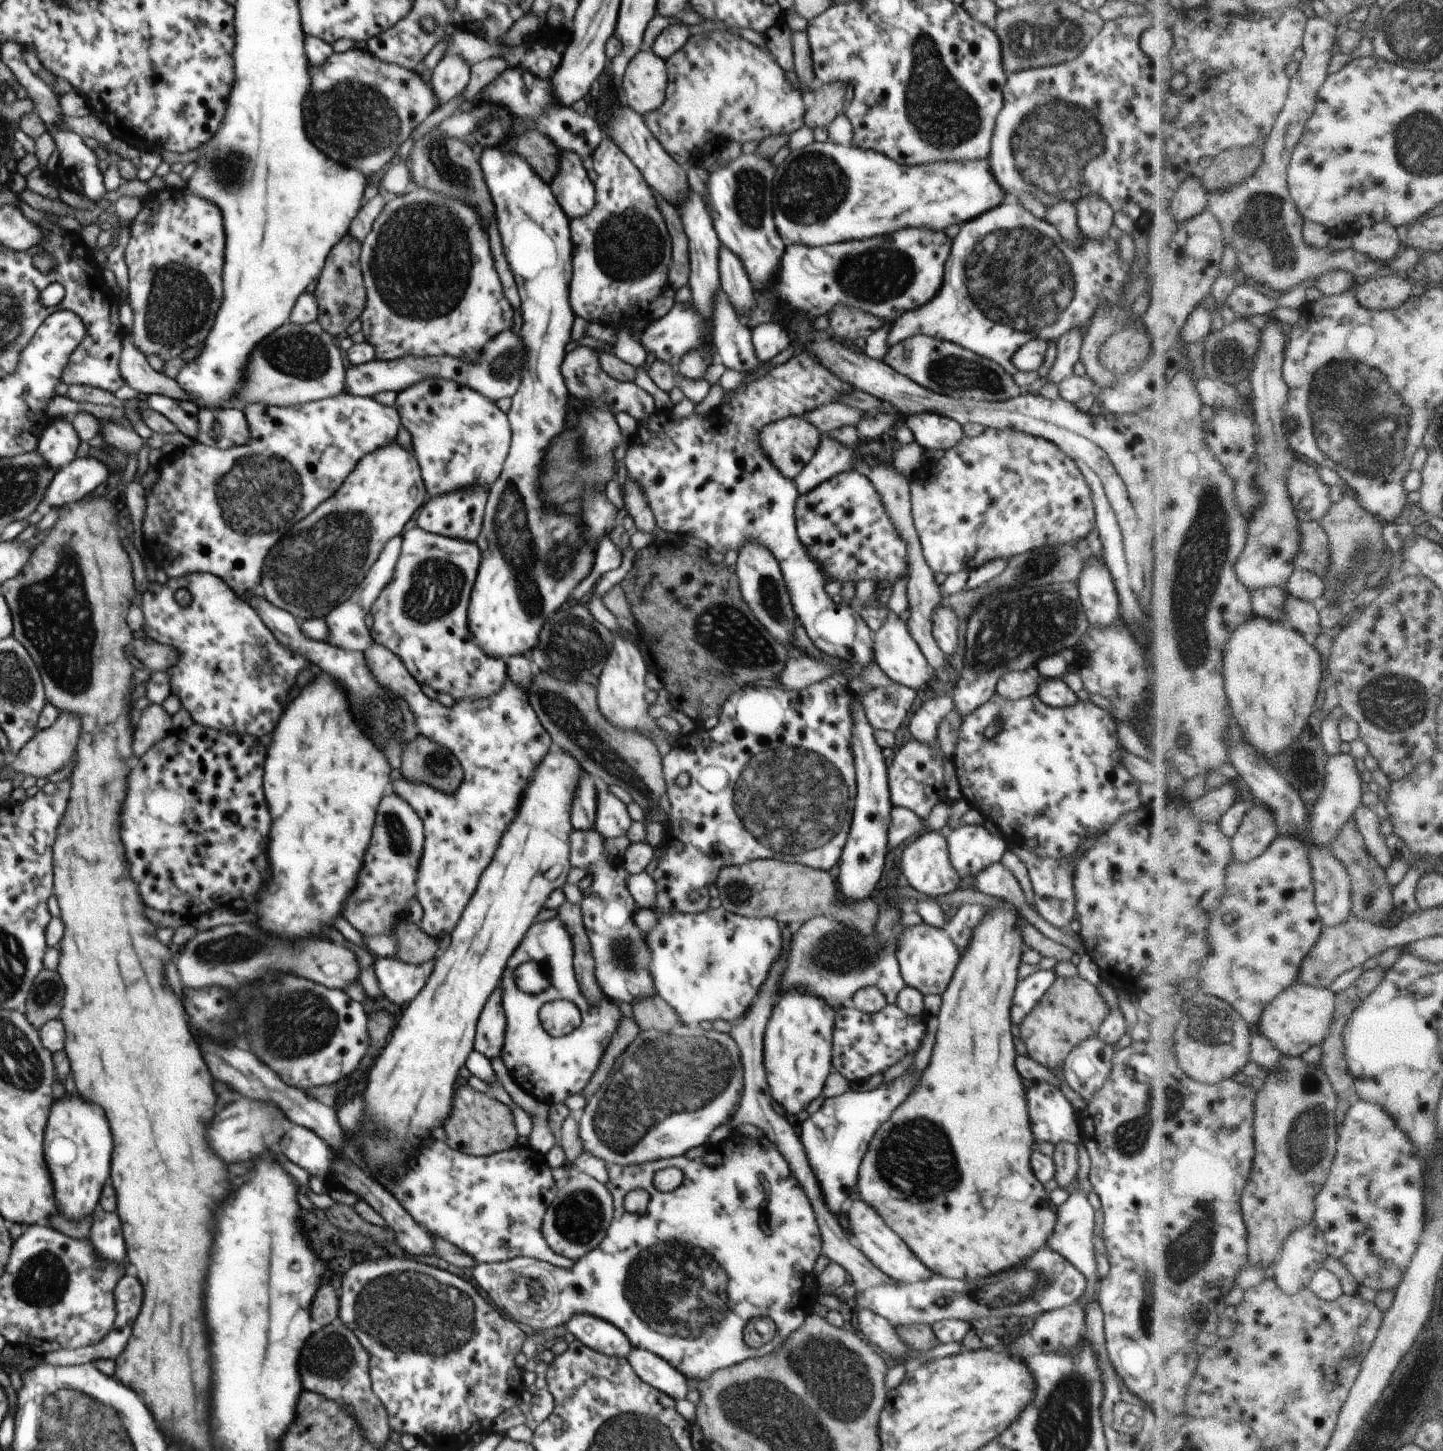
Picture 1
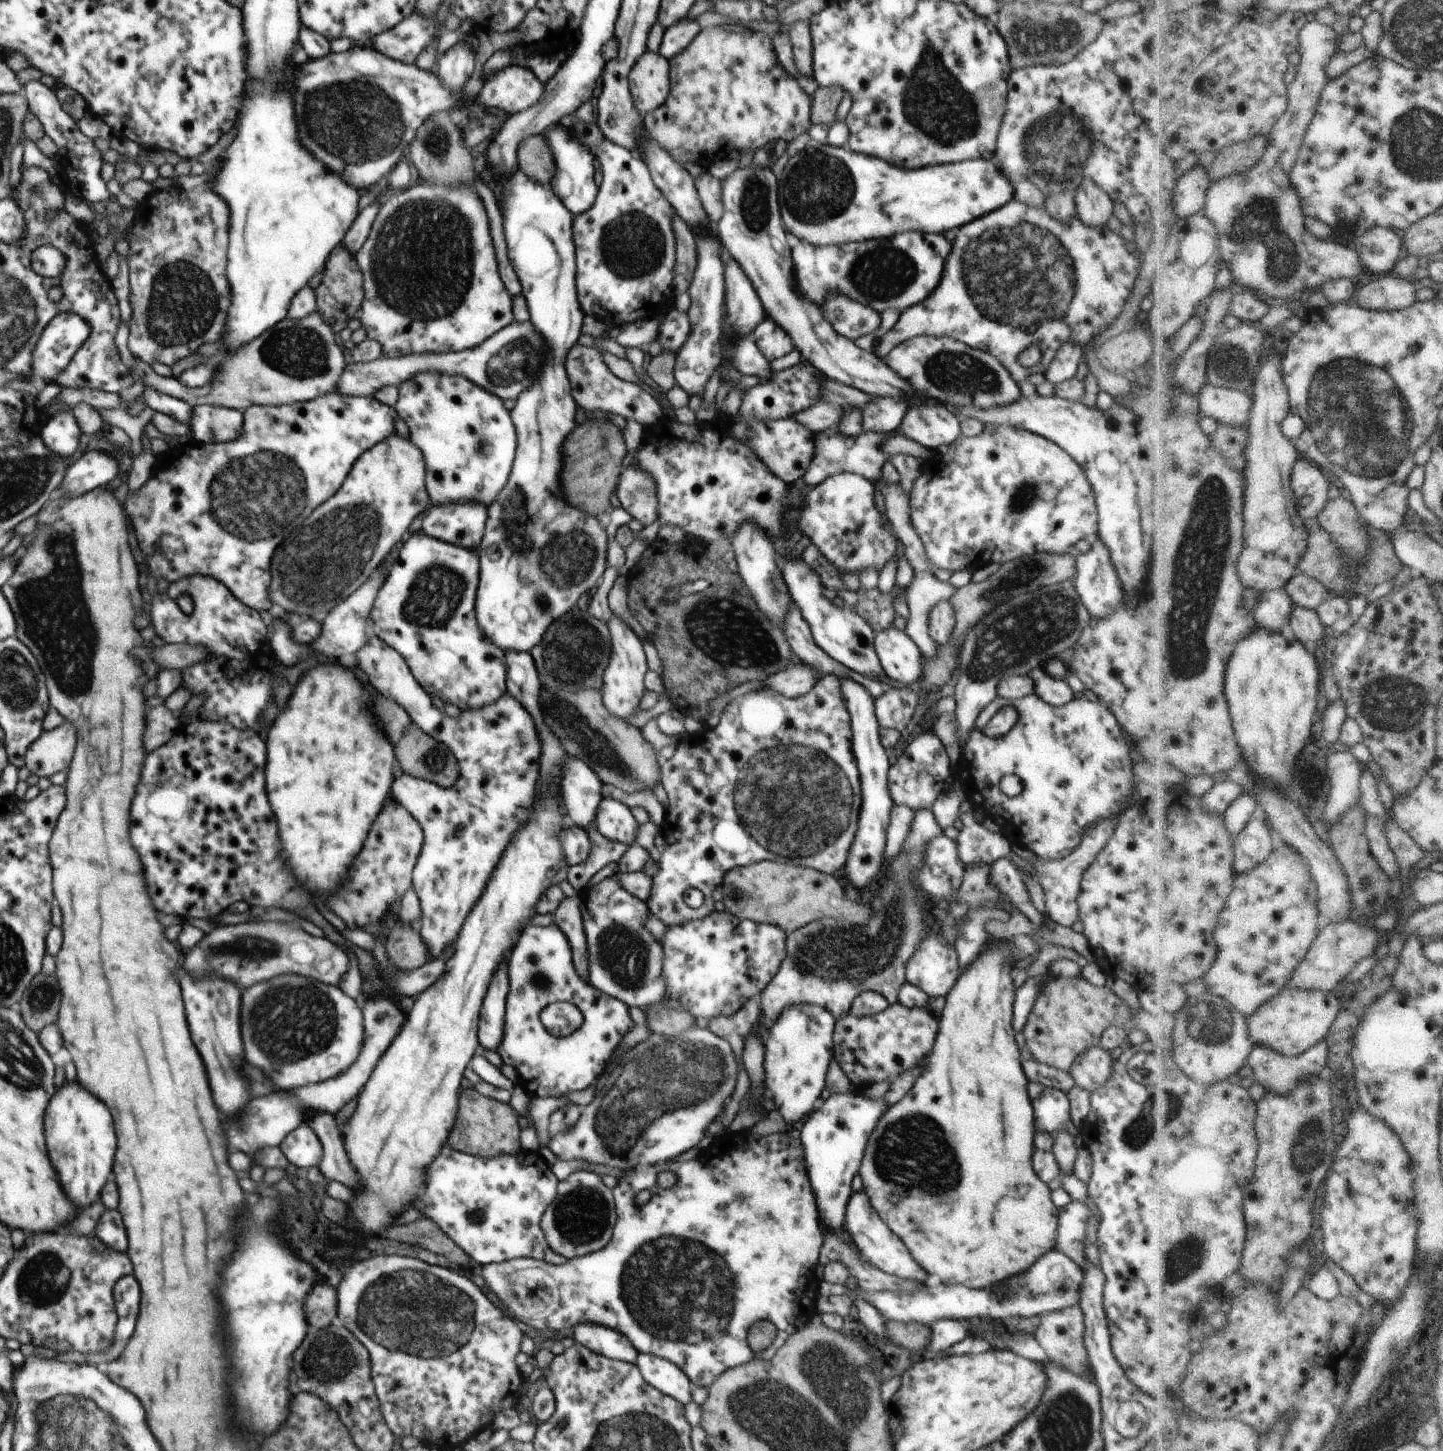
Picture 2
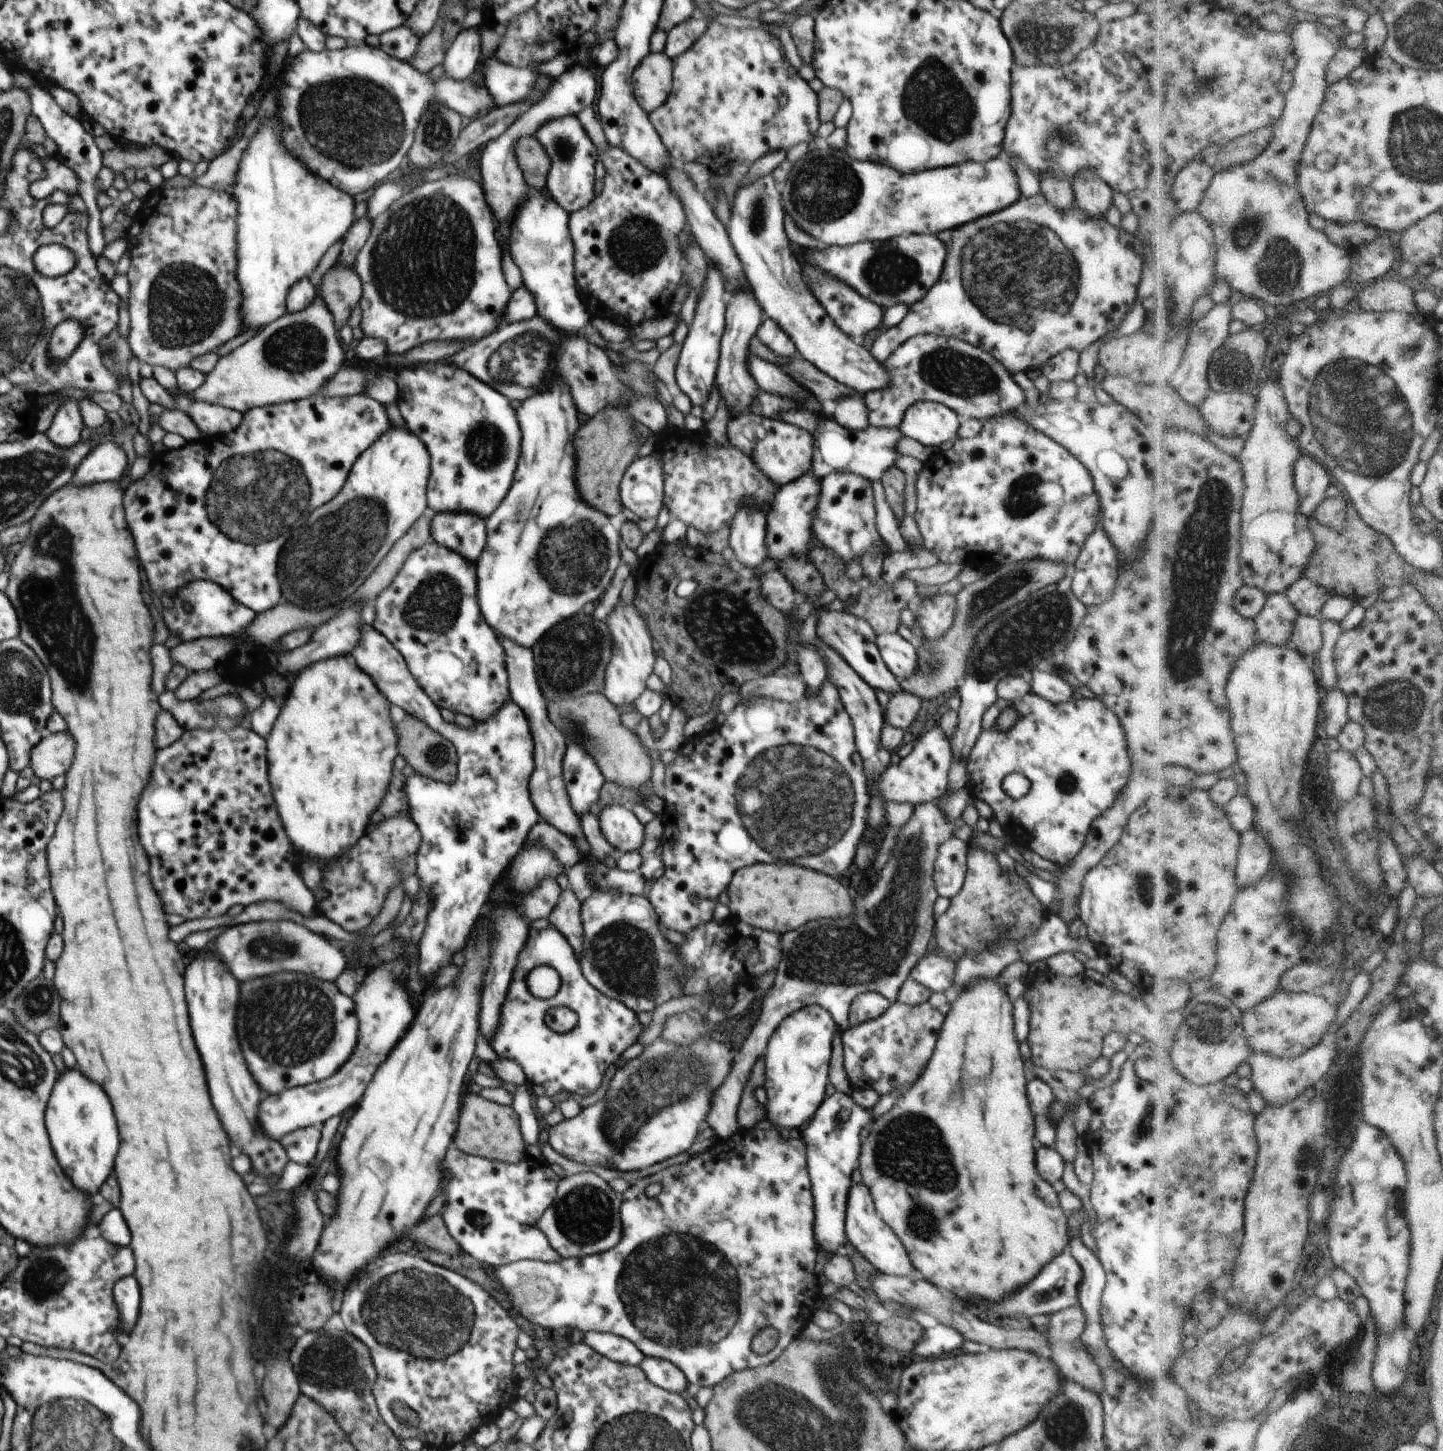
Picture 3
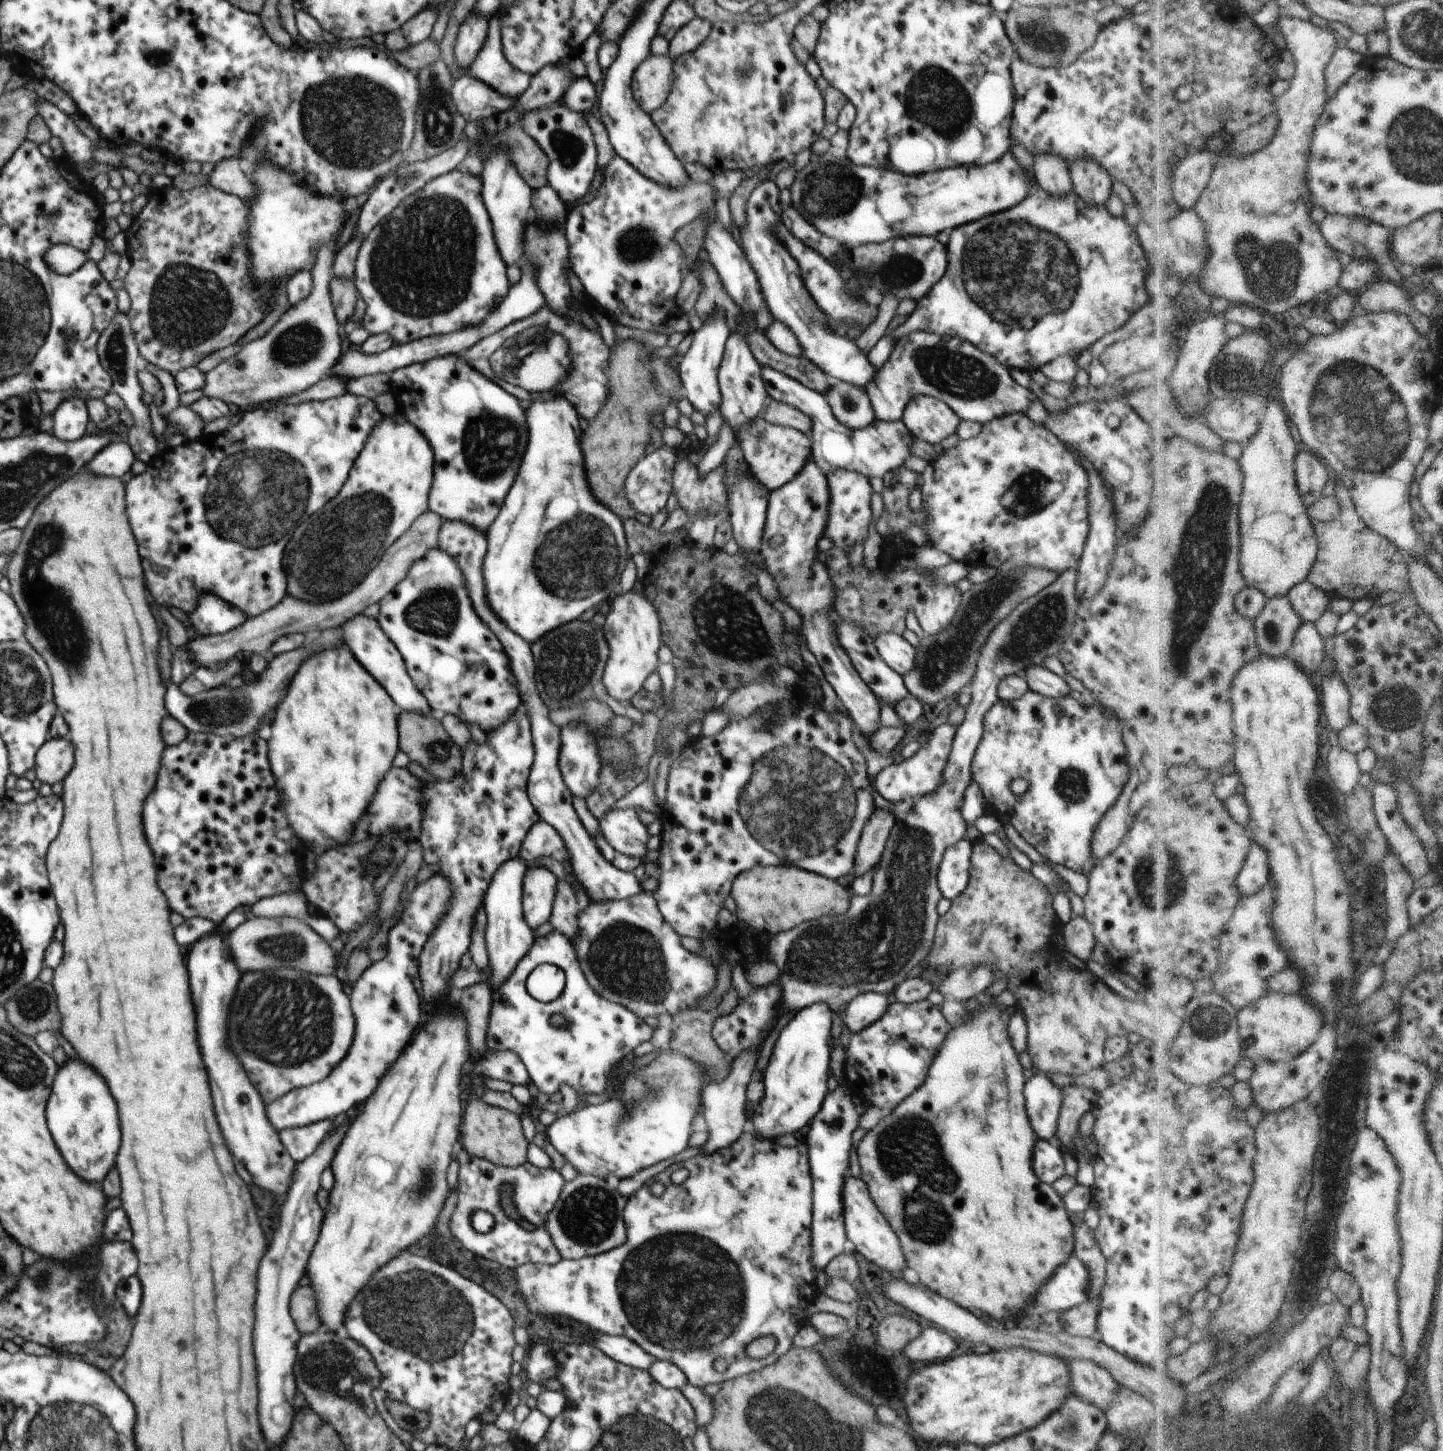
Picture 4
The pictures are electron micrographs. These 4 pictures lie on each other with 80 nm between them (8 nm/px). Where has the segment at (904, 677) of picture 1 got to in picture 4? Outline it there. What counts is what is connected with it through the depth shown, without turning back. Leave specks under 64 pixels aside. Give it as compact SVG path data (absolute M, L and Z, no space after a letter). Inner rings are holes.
M893 632L878 633L873 643L880 658L898 674L904 676L914 668L915 649L902 635Z

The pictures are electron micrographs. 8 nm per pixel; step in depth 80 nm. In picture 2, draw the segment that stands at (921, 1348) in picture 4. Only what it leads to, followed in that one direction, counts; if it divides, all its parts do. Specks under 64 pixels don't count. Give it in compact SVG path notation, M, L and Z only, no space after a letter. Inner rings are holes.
M940 1319L931 1326L931 1335L924 1350L934 1354L944 1352L968 1337L968 1326L958 1319Z

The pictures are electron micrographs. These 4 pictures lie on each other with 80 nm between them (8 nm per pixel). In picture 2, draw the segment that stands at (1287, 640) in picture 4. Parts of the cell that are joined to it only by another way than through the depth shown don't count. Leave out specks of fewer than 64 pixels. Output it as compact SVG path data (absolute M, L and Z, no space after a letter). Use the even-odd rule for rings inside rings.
M1286 588L1262 593L1260 607L1255 612L1257 624L1282 633L1292 622L1295 602Z

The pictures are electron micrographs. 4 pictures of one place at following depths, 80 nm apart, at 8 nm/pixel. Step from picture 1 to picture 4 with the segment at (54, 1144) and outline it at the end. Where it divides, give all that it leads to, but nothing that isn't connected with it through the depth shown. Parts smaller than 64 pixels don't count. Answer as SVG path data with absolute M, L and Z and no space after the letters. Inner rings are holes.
M80 1058L65 1062L55 1074L46 1108L48 1128L68 1166L90 1182L102 1182L120 1148L120 1118L106 1080Z

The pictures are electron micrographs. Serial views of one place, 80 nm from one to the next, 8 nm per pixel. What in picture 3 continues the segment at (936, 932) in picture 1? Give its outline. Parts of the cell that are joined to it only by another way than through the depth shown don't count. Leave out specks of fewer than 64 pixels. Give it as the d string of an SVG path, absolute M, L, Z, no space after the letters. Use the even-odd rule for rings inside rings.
M931 947L910 970L909 977L928 988L932 994L944 993L954 984L956 963Z

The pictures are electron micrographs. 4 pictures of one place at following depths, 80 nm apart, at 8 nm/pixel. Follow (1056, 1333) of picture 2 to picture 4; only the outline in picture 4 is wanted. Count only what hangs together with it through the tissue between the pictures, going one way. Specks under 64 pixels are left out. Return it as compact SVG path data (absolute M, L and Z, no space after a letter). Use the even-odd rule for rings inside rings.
M1094 1297L1062 1312L1059 1321L1064 1324L1064 1333L1079 1337L1097 1338L1097 1318L1100 1311L1101 1298ZM1074 1359L1067 1363L1071 1372L1071 1392L1106 1412L1119 1395L1121 1386L1117 1380L1090 1359Z

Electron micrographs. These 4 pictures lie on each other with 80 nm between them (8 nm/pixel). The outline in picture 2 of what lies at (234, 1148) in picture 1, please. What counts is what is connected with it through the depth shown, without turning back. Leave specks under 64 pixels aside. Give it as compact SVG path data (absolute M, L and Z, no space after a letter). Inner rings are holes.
M374 995L367 999L361 1007L363 1015L364 1041L358 1059L339 1076L312 1085L305 1085L288 1092L272 1092L264 1098L254 1098L246 1106L244 1114L238 1122L230 1122L226 1128L230 1148L238 1148L246 1154L254 1154L254 1150L262 1146L279 1147L279 1145L296 1128L299 1128L317 1113L336 1115L350 1100L354 1100L364 1084L368 1082L374 1068L378 1065L384 1052L390 1047L404 1024L404 1012L386 996Z

